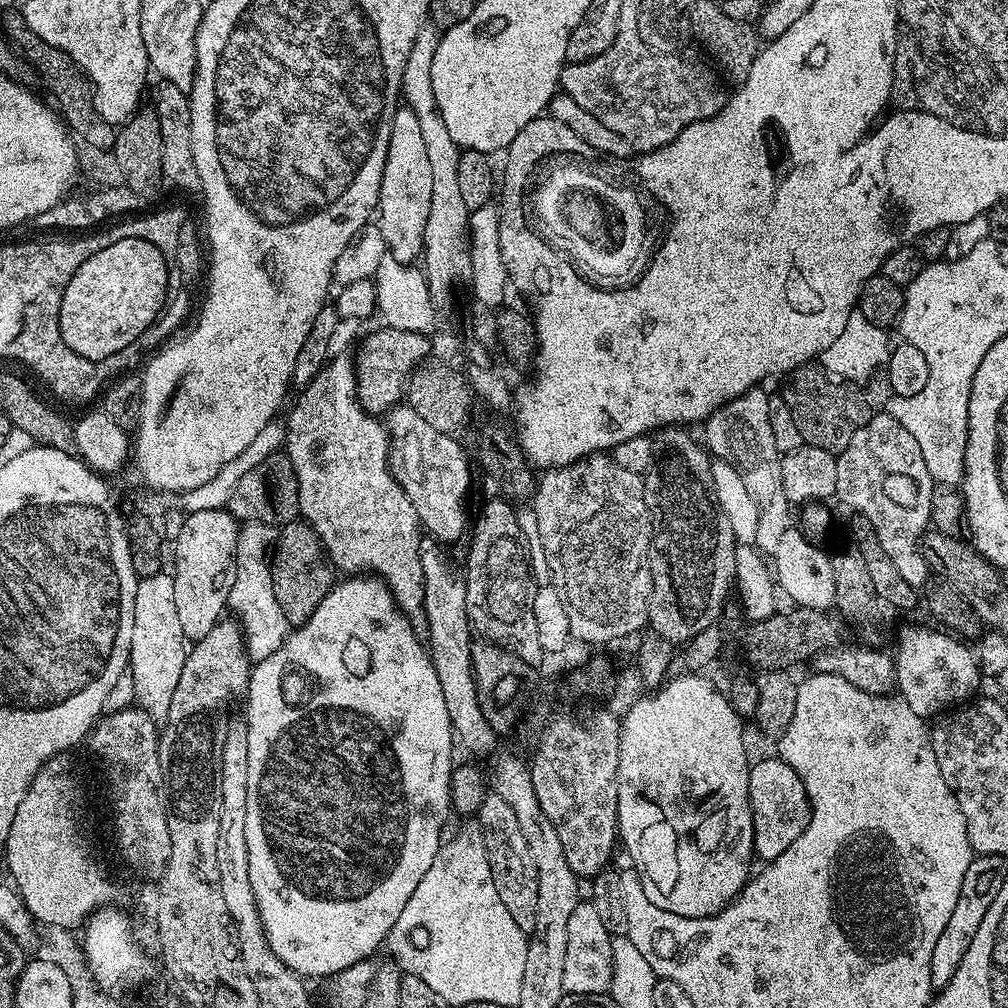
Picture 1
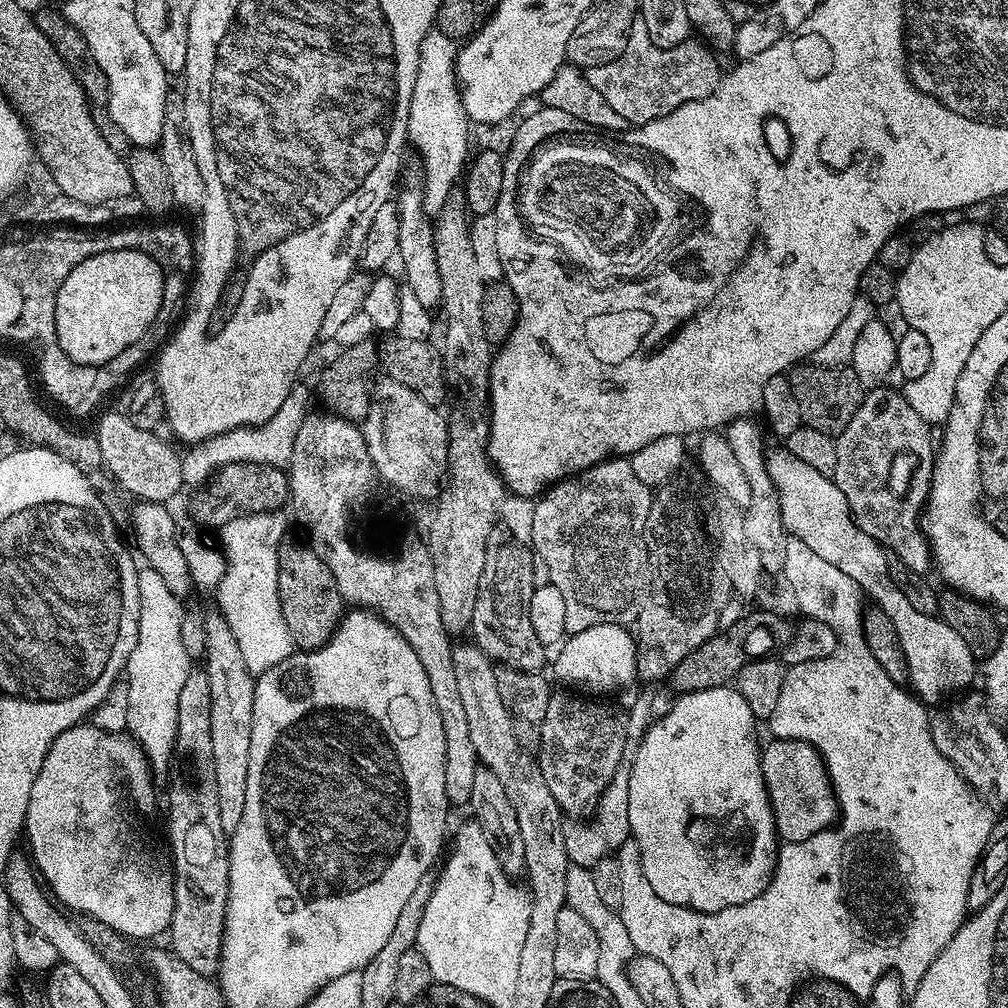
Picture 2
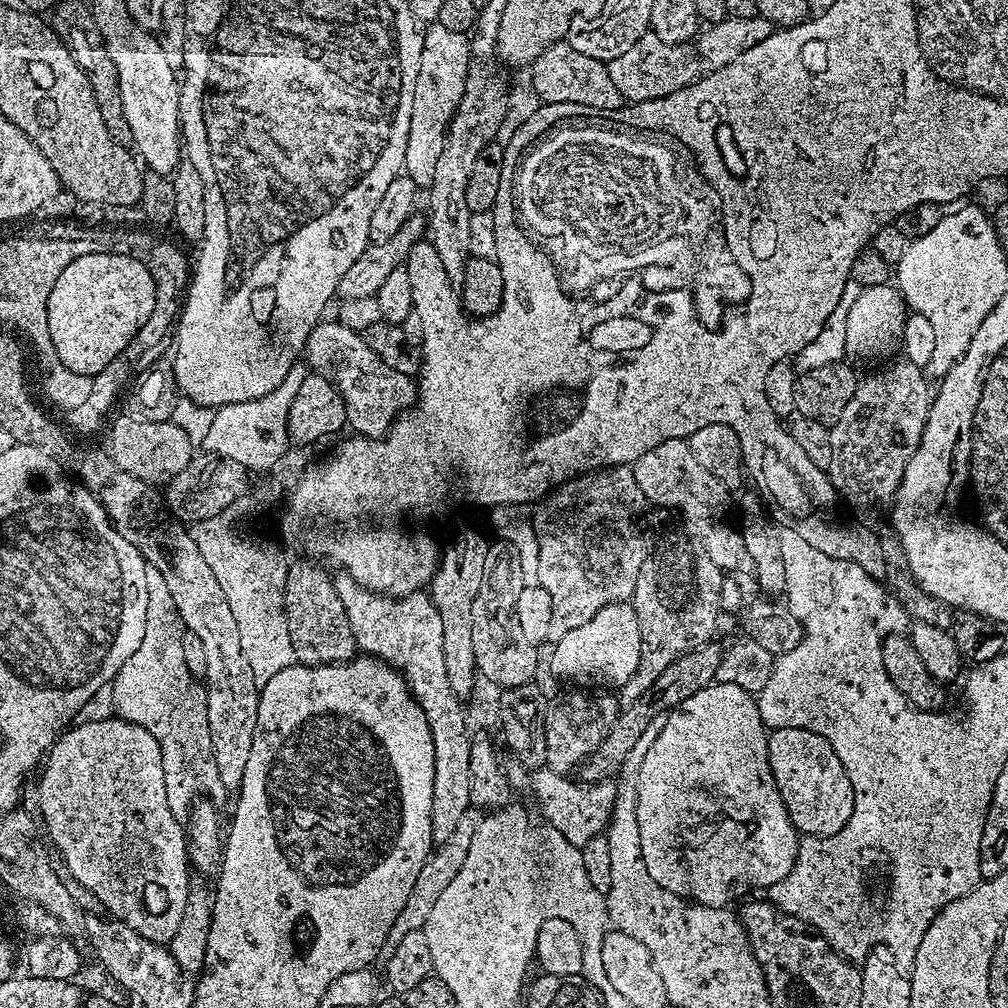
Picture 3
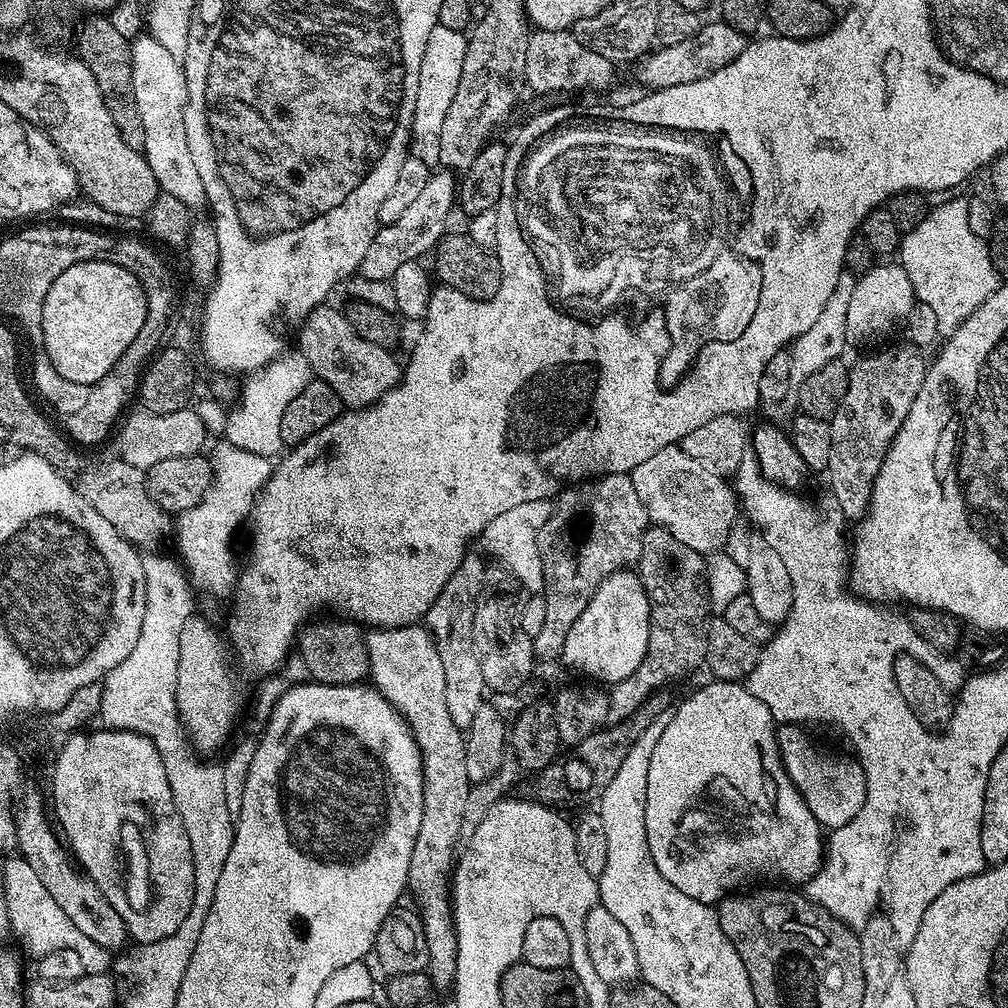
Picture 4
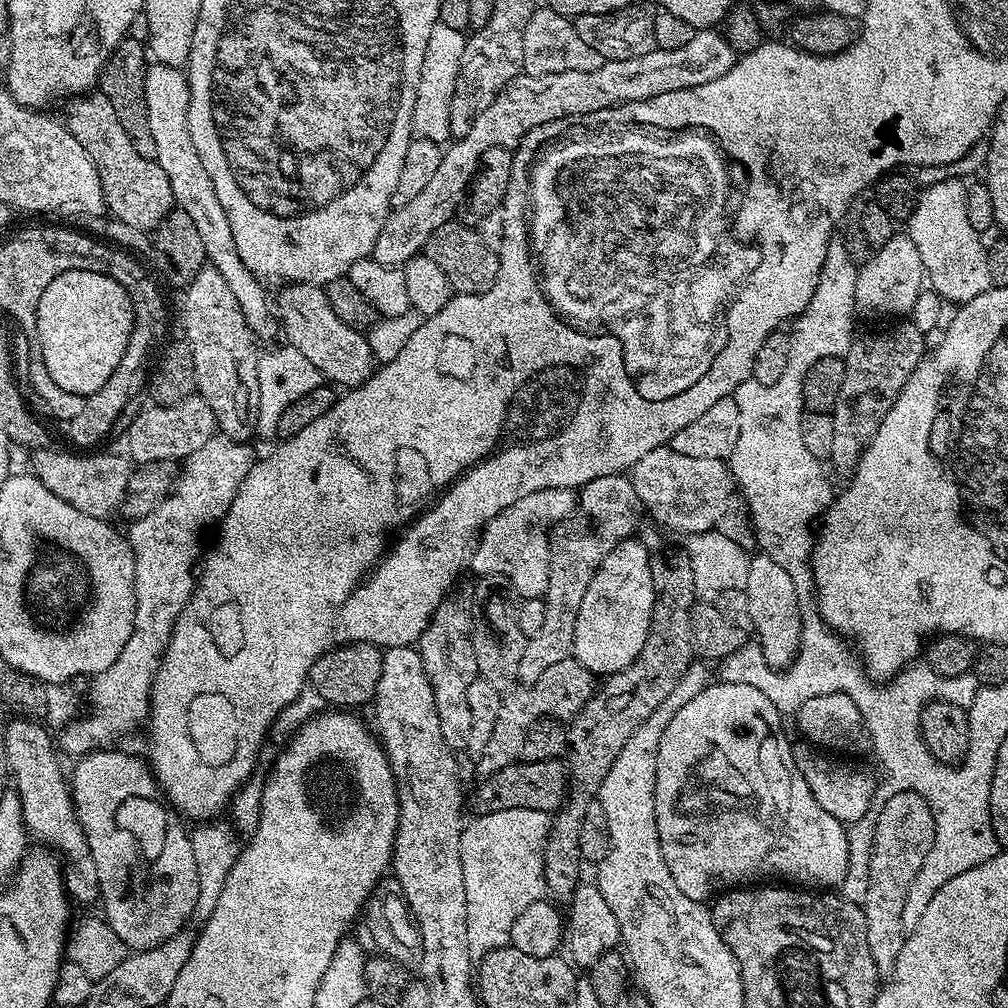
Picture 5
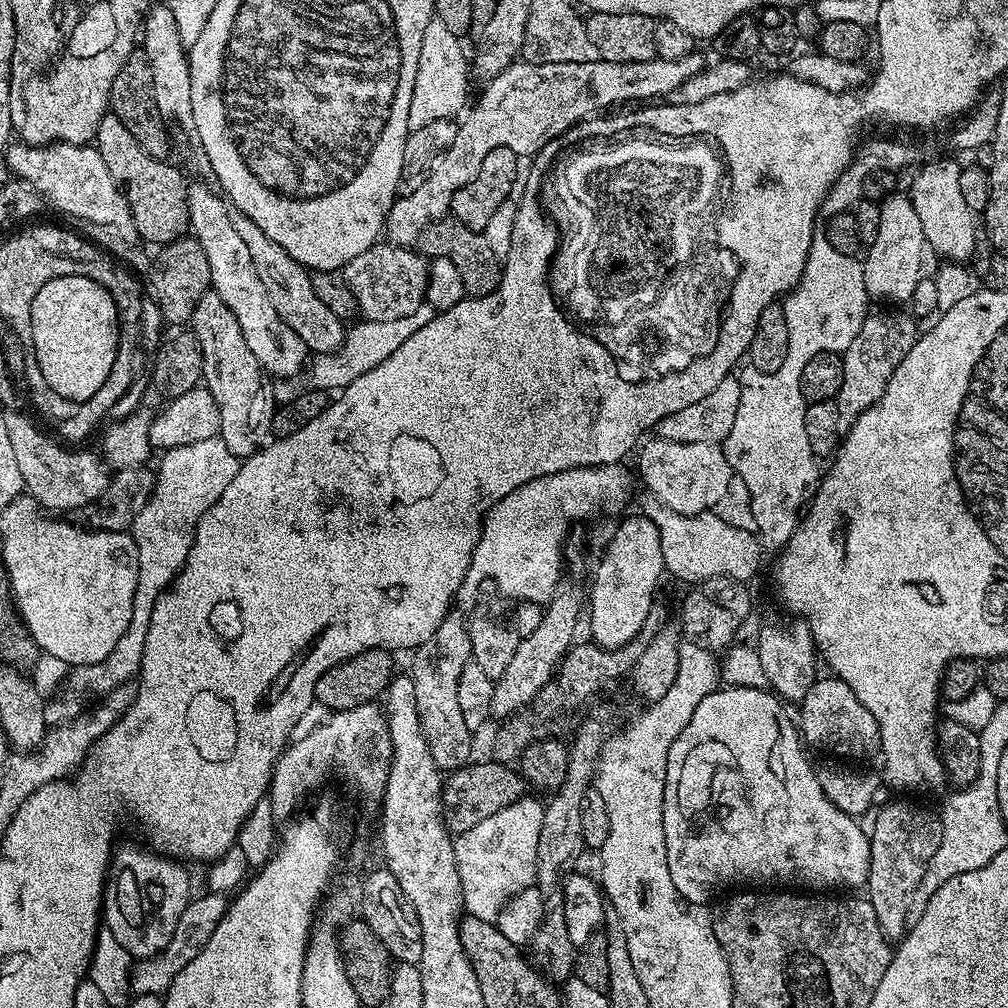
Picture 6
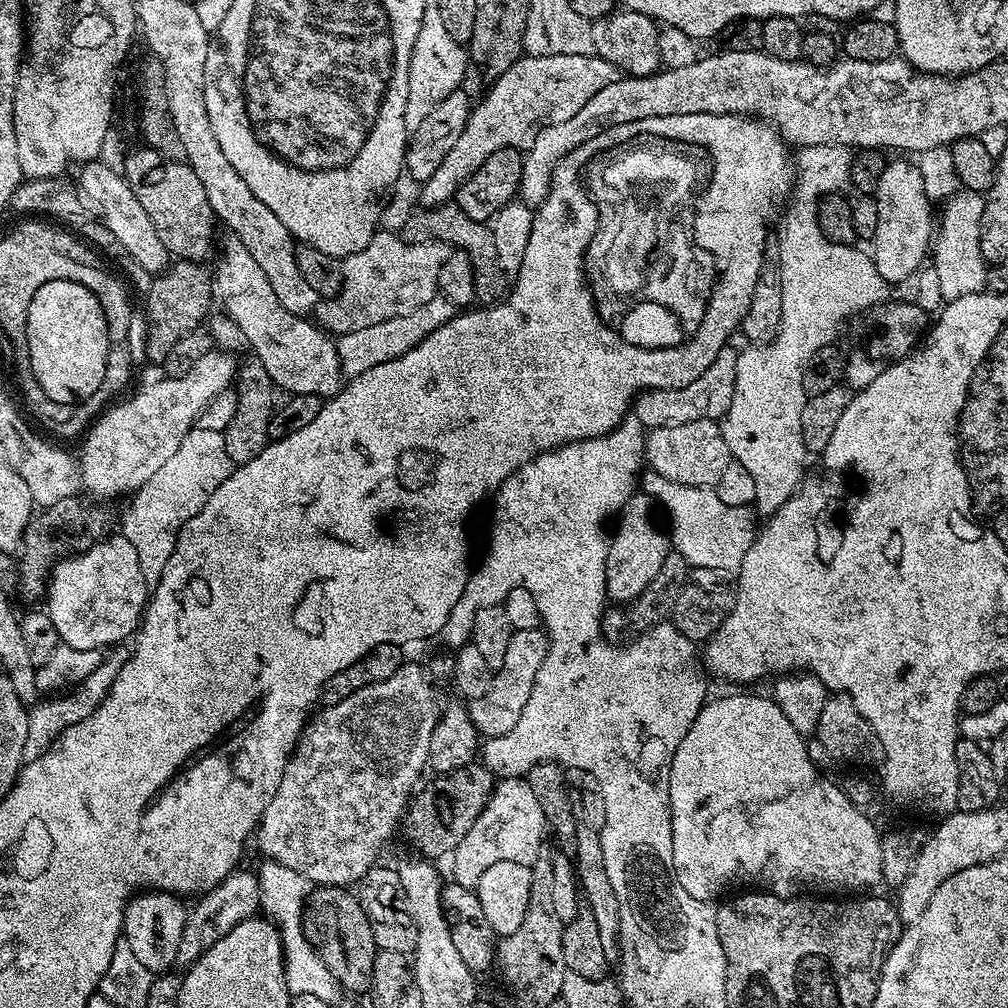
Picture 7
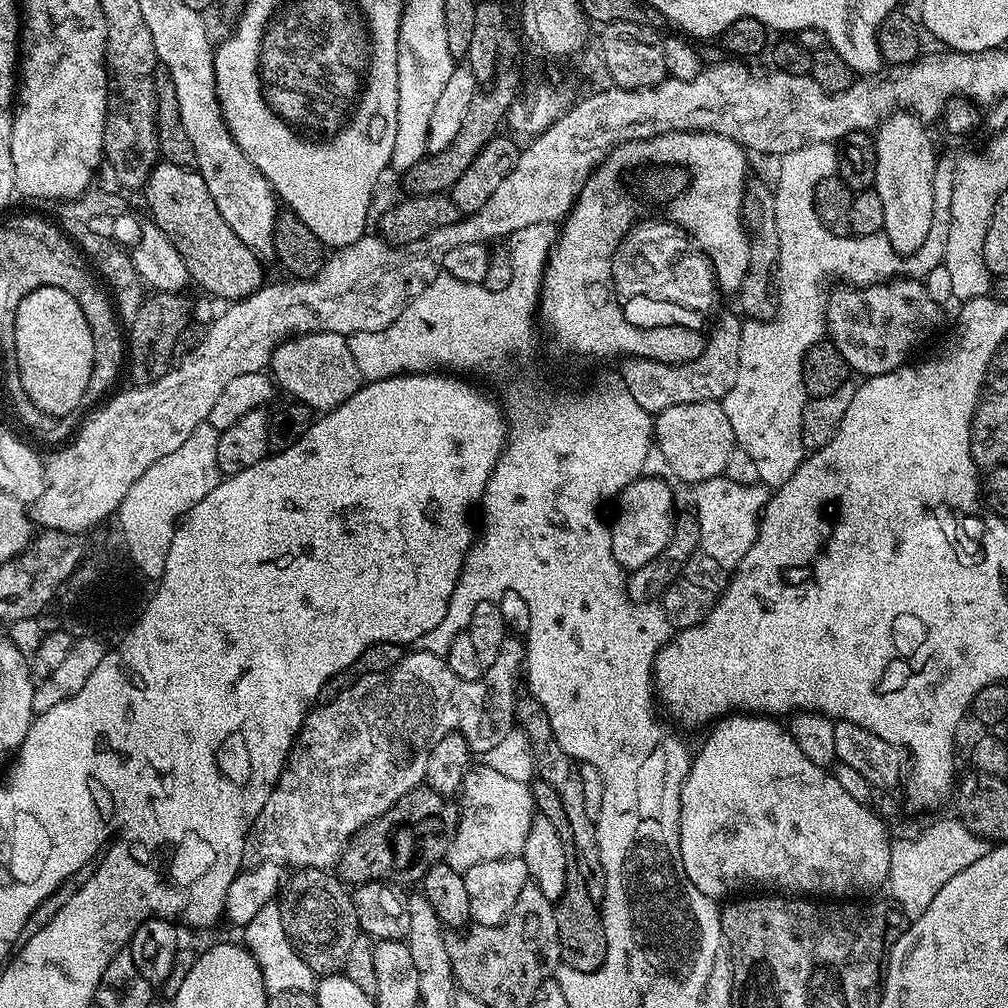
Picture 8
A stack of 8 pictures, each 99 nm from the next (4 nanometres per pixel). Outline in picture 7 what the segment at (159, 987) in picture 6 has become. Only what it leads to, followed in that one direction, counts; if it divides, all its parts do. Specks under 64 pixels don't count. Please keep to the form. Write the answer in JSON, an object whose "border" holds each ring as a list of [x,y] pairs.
{"border":[[[234,871],[225,880],[218,882],[218,886],[203,893],[193,904],[196,905],[187,909],[182,926],[182,942],[178,942],[176,964],[180,966],[191,966],[203,952],[214,946],[214,942],[218,942],[218,938],[234,930],[238,922],[251,920],[261,911],[260,881],[257,873]]]}

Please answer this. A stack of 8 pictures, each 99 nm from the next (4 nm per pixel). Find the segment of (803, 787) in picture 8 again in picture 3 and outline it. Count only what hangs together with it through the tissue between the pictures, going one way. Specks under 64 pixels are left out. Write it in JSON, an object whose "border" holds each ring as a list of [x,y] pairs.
{"border":[[[713,682],[707,684],[702,690],[698,690],[698,694],[686,698],[686,702],[682,702],[679,708],[667,713],[667,718],[666,726],[662,726],[662,734],[654,738],[654,746],[650,746],[650,750],[646,750],[646,758],[642,758],[642,770],[634,776],[638,834],[642,846],[642,858],[646,862],[646,870],[650,870],[650,878],[654,878],[658,886],[670,890],[675,896],[682,896],[694,904],[705,904],[708,908],[731,905],[731,900],[744,895],[747,897],[752,894],[747,894],[747,892],[752,892],[755,888],[768,888],[771,884],[783,885],[784,879],[788,877],[790,870],[796,864],[801,837],[791,822],[790,814],[787,813],[787,808],[783,804],[782,794],[779,793],[778,786],[775,784],[767,756],[769,733],[762,722],[759,706],[753,693],[742,690],[742,686],[737,684]]]}

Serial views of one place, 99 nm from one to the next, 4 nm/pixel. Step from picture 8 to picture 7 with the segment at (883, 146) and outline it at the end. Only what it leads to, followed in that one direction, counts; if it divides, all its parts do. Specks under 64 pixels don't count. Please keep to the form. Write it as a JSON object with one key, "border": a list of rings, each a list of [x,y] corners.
{"border":[[[904,160],[885,163],[877,179],[875,198],[878,202],[878,234],[874,241],[874,271],[884,282],[911,281],[925,263],[934,240],[934,204],[922,186],[919,167]]]}

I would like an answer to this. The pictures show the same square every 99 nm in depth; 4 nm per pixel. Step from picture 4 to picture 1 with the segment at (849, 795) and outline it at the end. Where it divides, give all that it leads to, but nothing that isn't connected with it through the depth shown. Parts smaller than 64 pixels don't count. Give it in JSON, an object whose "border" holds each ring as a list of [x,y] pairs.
{"border":[[[779,756],[755,761],[749,767],[748,801],[754,822],[755,855],[764,862],[782,854],[802,834],[812,816],[804,780]]]}

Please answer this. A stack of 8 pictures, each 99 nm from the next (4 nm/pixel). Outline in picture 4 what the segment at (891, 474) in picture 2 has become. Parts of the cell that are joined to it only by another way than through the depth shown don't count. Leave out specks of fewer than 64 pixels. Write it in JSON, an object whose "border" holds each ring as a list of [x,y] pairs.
{"border":[[[903,342],[904,344],[892,344],[889,348],[884,348],[881,352],[872,352],[869,356],[864,356],[855,365],[854,363],[848,369],[848,389],[842,398],[842,402],[838,406],[838,410],[832,415],[830,430],[830,462],[828,463],[828,471],[826,479],[828,484],[832,487],[832,496],[836,499],[836,508],[845,516],[846,519],[852,520],[851,522],[859,522],[864,517],[865,512],[868,510],[868,502],[872,497],[872,483],[876,480],[876,475],[884,456],[888,453],[888,447],[892,445],[893,438],[898,434],[898,430],[902,426],[902,422],[906,422],[906,414],[910,414],[910,406],[914,406],[914,398],[918,398],[918,390],[922,390],[922,382],[924,381],[924,374],[926,371],[926,359],[919,347],[911,342]]]}

